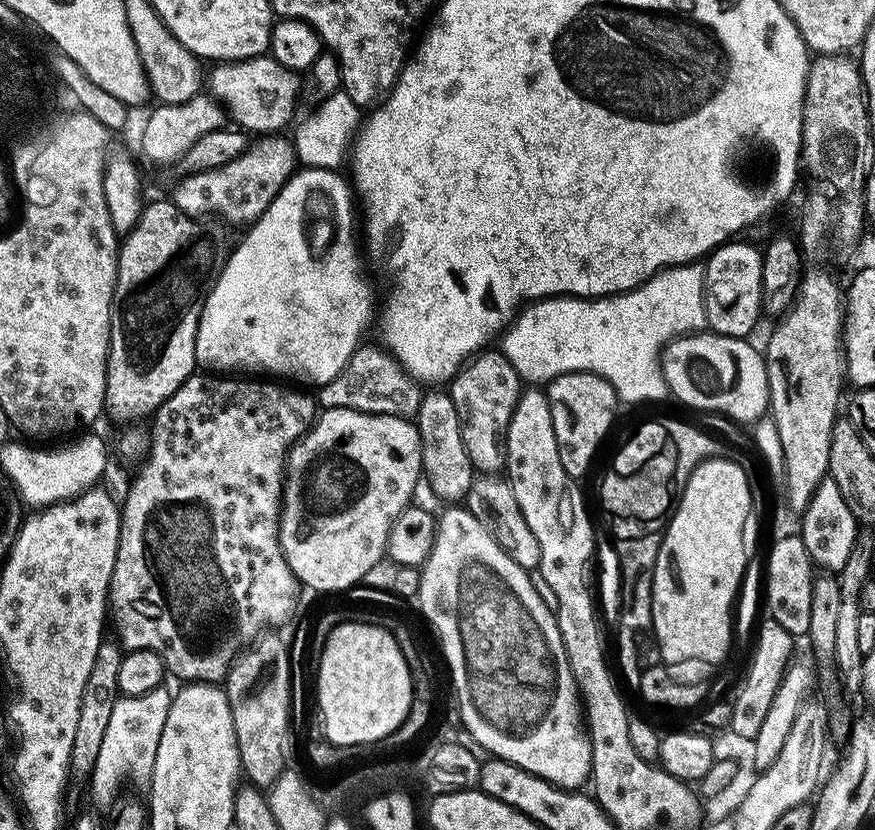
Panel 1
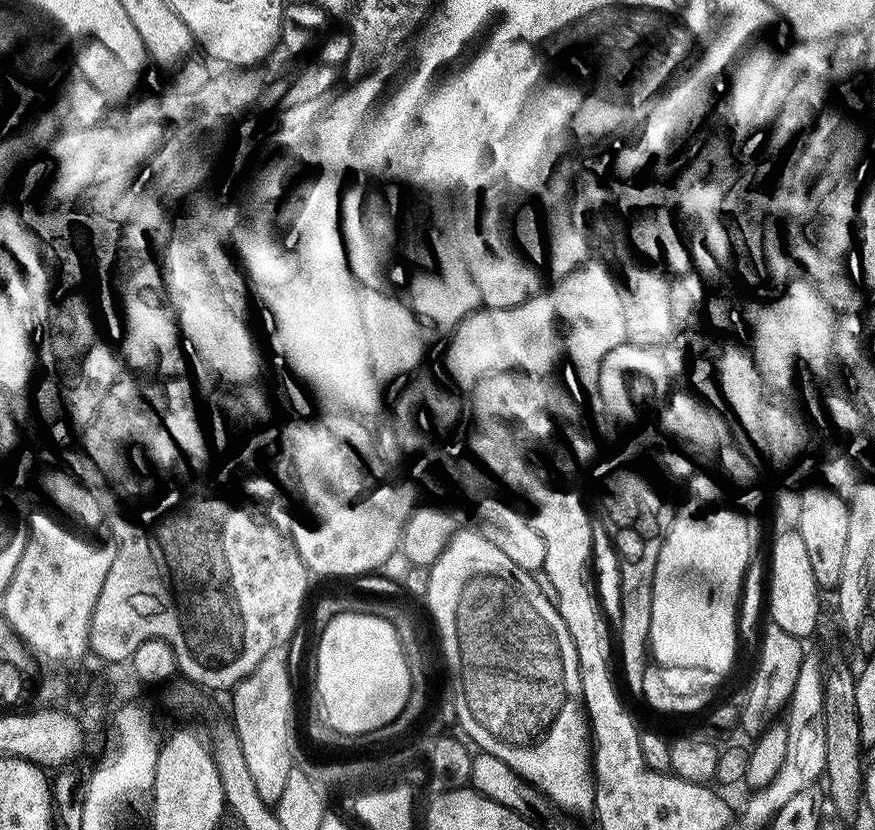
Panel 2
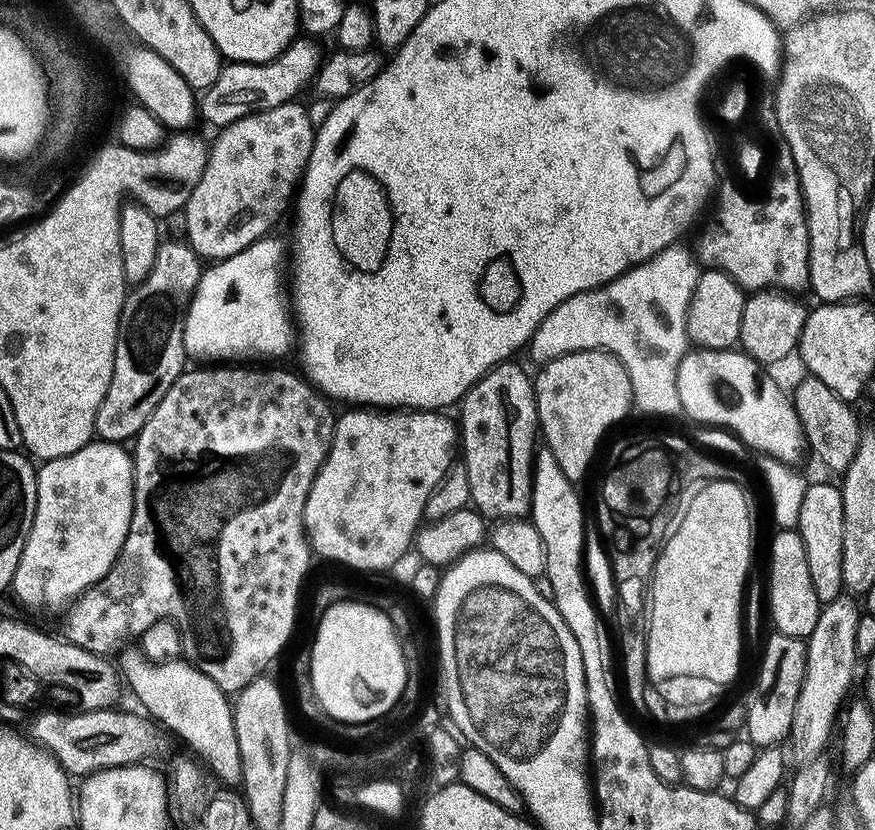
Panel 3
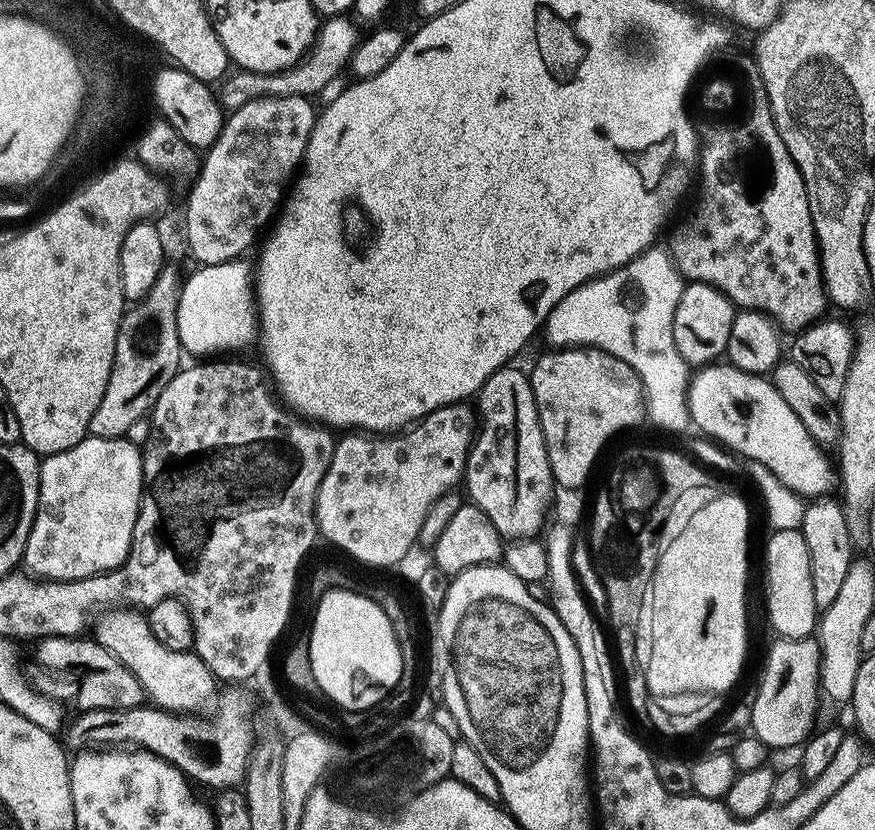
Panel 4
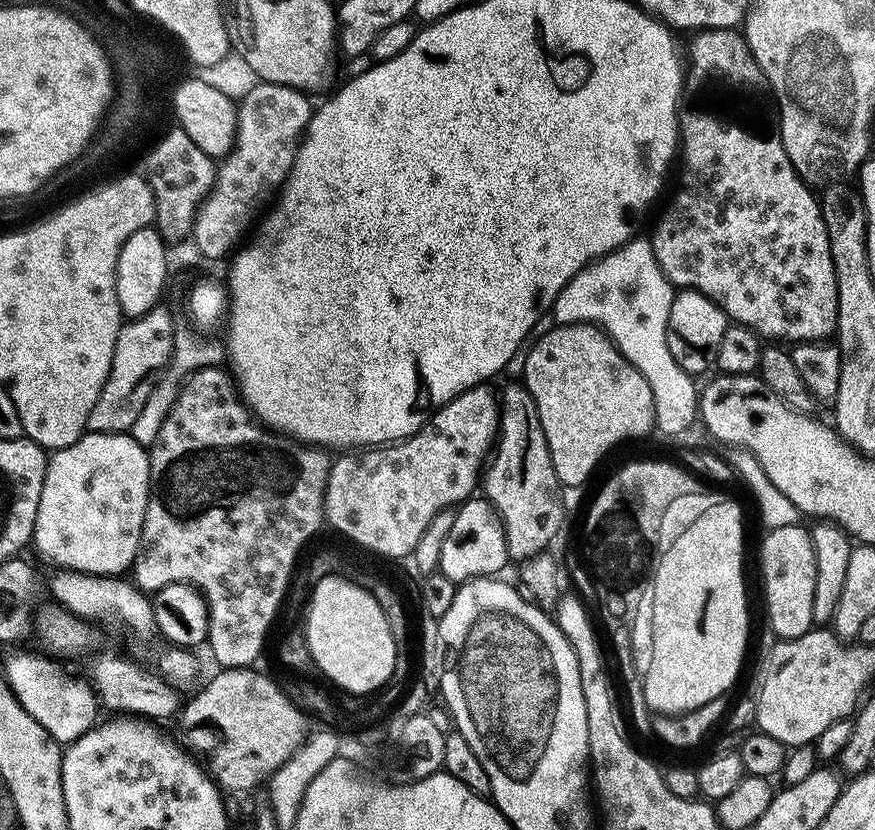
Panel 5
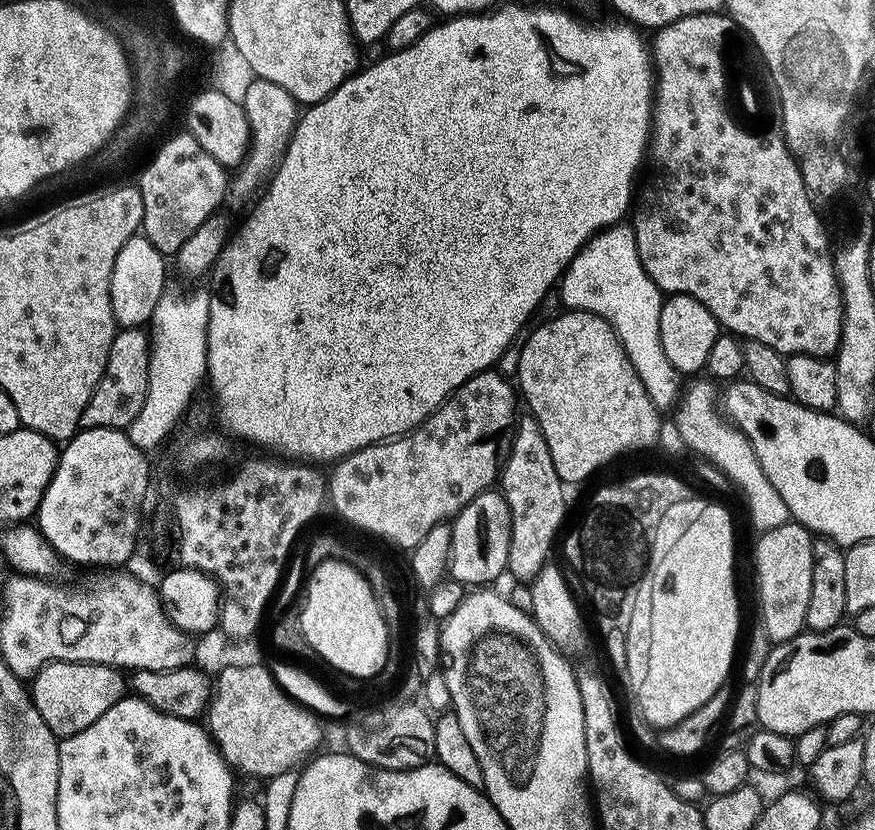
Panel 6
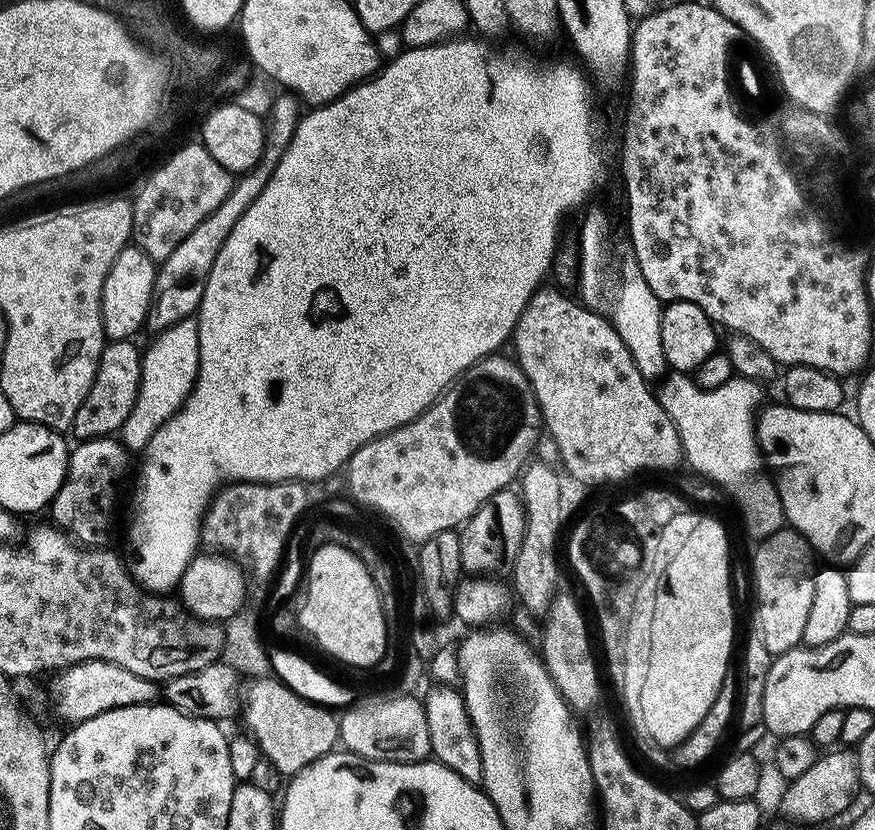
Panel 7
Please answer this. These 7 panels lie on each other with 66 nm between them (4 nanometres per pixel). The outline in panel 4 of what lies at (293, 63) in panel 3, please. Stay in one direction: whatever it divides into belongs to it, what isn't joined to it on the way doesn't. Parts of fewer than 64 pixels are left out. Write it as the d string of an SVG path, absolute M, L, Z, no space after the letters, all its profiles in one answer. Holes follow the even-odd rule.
M351 15L327 17L319 25L316 41L294 67L281 72L233 71L219 85L218 99L221 105L225 109L233 110L245 106L246 102L250 102L251 99L260 99L263 96L300 95L309 98L315 97L315 92L322 91L343 68L345 71L349 67L354 50L362 39L360 29L362 29L361 25Z

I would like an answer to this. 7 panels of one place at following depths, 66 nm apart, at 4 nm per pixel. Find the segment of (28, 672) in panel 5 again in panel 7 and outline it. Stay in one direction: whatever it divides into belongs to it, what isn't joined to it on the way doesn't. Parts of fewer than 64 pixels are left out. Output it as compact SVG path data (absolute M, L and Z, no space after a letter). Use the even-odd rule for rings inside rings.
M85 660L69 668L57 671L48 682L49 701L57 714L68 724L88 721L106 710L122 706L155 703L160 696L159 685L153 681L133 674L124 666L105 660Z

